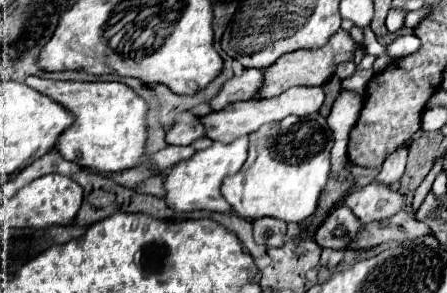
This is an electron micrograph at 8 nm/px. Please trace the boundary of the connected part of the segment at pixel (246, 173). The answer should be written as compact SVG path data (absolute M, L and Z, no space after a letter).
M289 115L281 123L269 123L249 135L249 155L243 167L223 179L221 195L233 213L255 221L259 217L275 217L285 223L303 223L315 213L319 195L329 179L333 135L327 121L319 115Z

